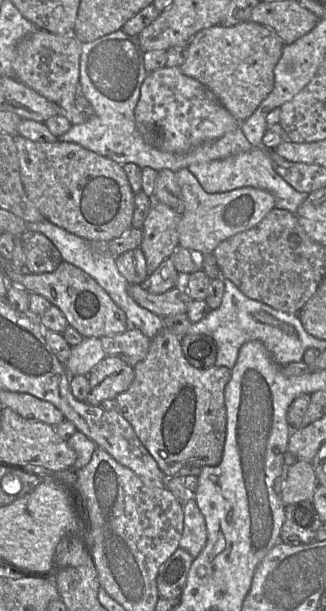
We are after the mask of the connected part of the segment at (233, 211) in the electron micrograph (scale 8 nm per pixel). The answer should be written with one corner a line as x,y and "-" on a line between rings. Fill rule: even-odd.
187,168
175,172
175,175
182,198
182,212
179,213
178,222
179,247
189,249
197,256
210,254
224,240
255,227
275,208
274,196
266,190
244,187
229,192
209,194

